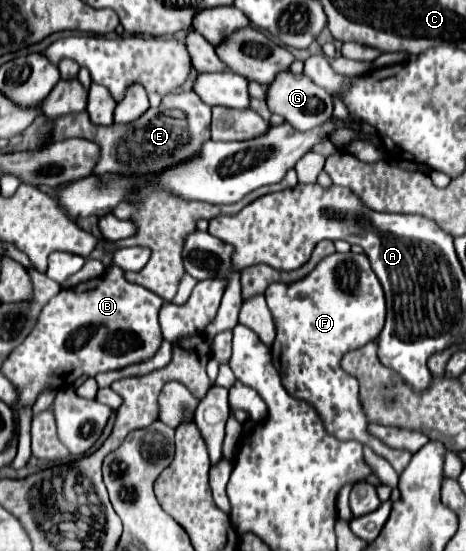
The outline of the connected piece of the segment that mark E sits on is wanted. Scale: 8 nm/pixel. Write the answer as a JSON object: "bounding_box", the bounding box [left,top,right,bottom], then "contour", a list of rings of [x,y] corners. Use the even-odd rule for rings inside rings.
{"bounding_box":[48,91,210,175],"contour":[[[194,91],[170,93],[162,97],[158,107],[150,107],[142,117],[134,119],[134,123],[112,123],[110,127],[90,123],[86,111],[80,111],[78,115],[58,119],[58,123],[52,125],[52,139],[48,143],[72,137],[88,139],[100,147],[100,159],[92,175],[144,175],[146,171],[162,171],[162,167],[170,167],[170,163],[190,159],[190,155],[210,139],[210,107],[202,103]]]}

